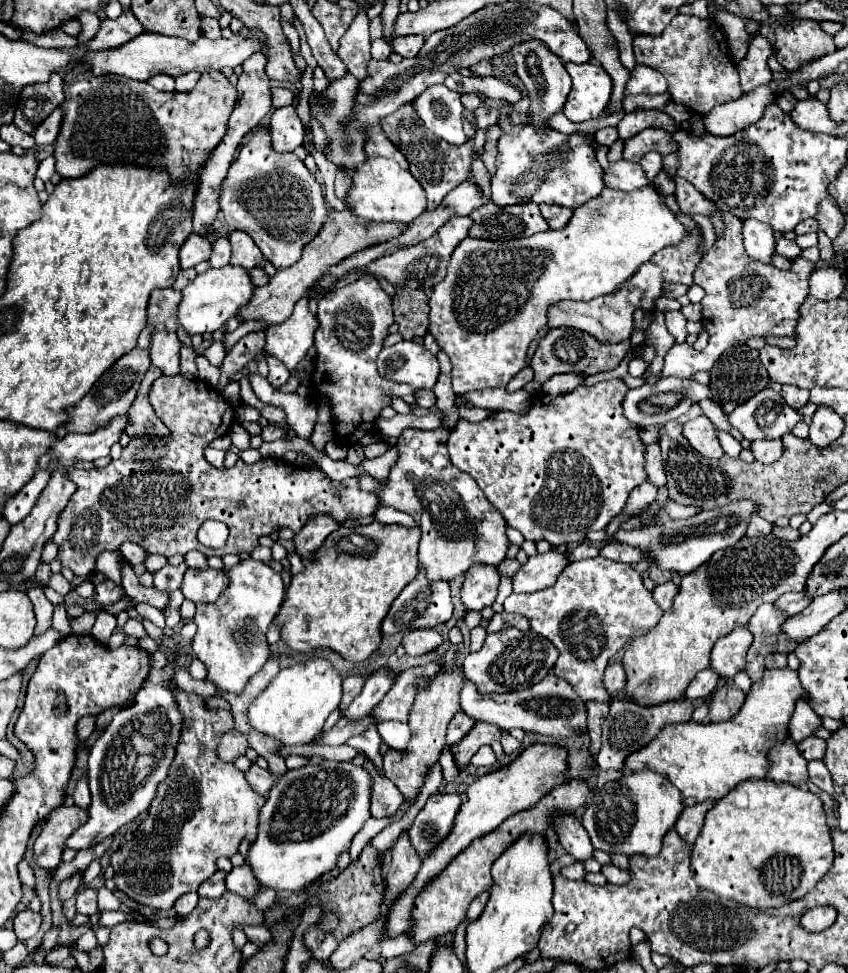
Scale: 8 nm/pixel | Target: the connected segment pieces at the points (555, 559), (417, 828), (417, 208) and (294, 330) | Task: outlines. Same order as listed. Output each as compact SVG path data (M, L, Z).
M559 552L529 556L513 574L513 592L537 592L555 584L559 572L567 566L567 556Z
M433 794L429 796L423 810L417 814L415 824L409 830L411 842L415 844L415 850L423 858L427 850L435 848L439 840L451 832L451 824L459 812L461 796L459 794Z
M367 158L363 164L359 164L359 168L355 168L351 180L353 180L351 188L347 190L347 196L345 196L347 206L353 216L363 218L367 222L413 222L427 208L427 198L421 184L411 176L409 170L401 168L391 158Z
M303 296L297 304L293 314L283 322L267 328L267 344L265 354L271 354L291 370L297 366L297 362L307 354L307 350L313 346L315 330L319 328L317 316L309 312L307 308L307 296Z

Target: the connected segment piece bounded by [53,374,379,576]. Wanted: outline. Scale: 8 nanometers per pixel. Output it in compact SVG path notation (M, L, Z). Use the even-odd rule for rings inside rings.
M181 374L177 376L161 376L151 384L149 402L169 428L169 436L133 436L131 442L123 448L123 456L119 460L111 460L105 468L71 468L69 476L77 484L75 494L71 496L67 508L59 514L59 528L53 536L53 542L59 544L59 558L63 566L71 568L77 576L87 576L95 570L95 558L103 550L119 550L123 542L141 544L149 554L173 556L187 554L189 550L199 550L205 556L225 556L225 554L251 554L253 548L259 546L259 538L279 528L287 526L293 532L299 532L305 522L317 514L331 516L339 522L351 518L359 520L363 516L371 516L379 502L371 492L359 492L359 478L347 478L343 482L329 480L321 470L291 466L281 458L263 458L255 464L237 462L231 472L227 468L215 468L205 460L205 448L219 436L227 434L235 410L225 398L211 388L209 384ZM205 520L221 520L229 526L229 540L223 548L211 550L205 548L197 540L197 530Z

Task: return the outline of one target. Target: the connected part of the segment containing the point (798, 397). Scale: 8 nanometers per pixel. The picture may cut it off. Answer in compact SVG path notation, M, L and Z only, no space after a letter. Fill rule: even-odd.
M777 386L777 392L785 398L785 402L791 406L791 408L799 408L803 404L809 402L809 392L807 390L801 390L801 388L795 388L795 386Z

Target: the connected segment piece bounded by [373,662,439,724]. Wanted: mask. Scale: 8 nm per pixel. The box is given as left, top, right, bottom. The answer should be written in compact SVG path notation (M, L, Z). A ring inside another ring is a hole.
M431 662L431 664L411 668L411 670L405 670L403 674L399 674L397 682L391 686L387 696L379 702L379 706L375 706L375 710L373 710L375 722L377 724L381 720L407 722L409 710L411 710L411 704L415 698L415 688L419 688L419 684L423 684L423 680L427 680L427 676L433 676L435 668L439 668L439 666L435 662Z

